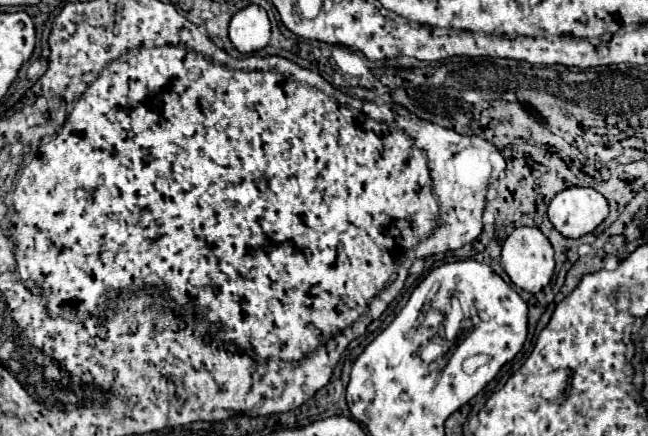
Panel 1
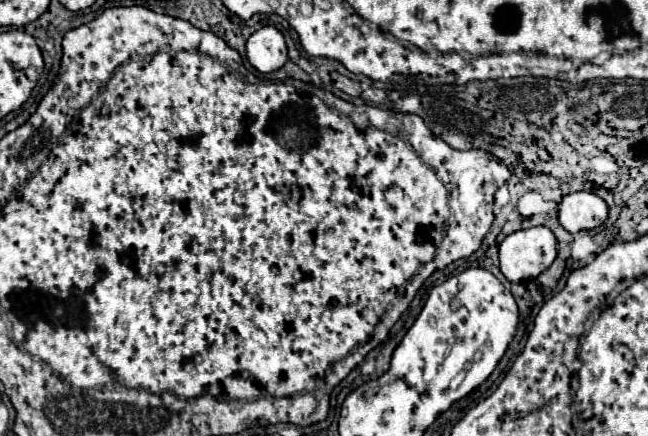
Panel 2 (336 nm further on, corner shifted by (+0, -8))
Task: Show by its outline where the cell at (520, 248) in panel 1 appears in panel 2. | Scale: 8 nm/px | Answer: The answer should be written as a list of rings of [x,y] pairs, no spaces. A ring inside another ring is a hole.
[[[546,226],[518,230],[500,244],[500,270],[512,284],[538,278],[556,258],[556,238]]]

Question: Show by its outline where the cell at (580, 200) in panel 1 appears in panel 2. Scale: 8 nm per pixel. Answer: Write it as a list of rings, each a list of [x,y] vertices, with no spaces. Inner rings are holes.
[[[584,190],[564,196],[558,212],[558,220],[568,232],[598,228],[600,224],[604,224],[606,216],[608,216],[606,202],[600,196]]]

